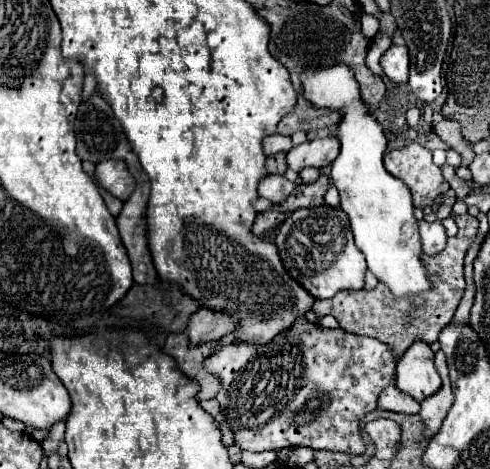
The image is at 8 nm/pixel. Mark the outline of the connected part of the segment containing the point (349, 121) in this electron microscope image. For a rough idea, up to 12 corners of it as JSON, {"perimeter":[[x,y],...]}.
{"perimeter":[[337,63],[305,99],[341,109],[331,163],[367,269],[395,299],[431,289],[411,191]]}

